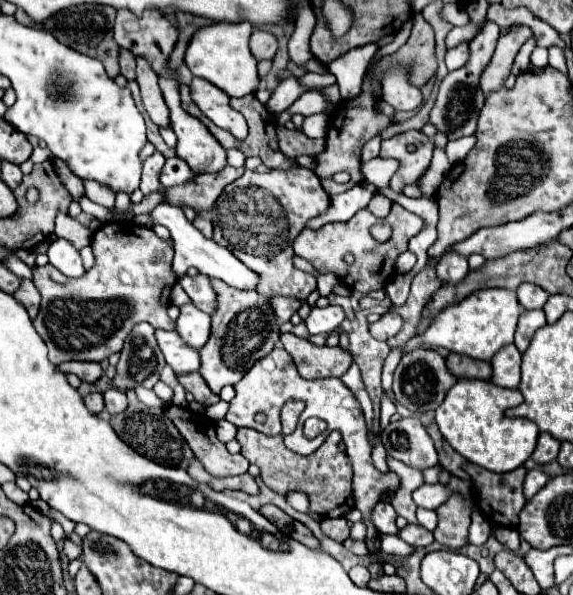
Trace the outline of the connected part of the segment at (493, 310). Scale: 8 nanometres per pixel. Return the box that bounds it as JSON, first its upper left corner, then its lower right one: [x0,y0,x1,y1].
[402,290,521,360]

